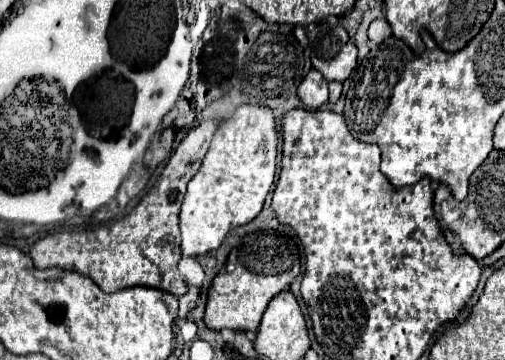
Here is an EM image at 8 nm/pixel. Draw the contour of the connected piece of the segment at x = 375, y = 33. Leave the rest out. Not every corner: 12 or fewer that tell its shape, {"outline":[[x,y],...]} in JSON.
{"outline":[[384,17],[372,21],[368,39],[382,43],[392,35],[392,27]]}

